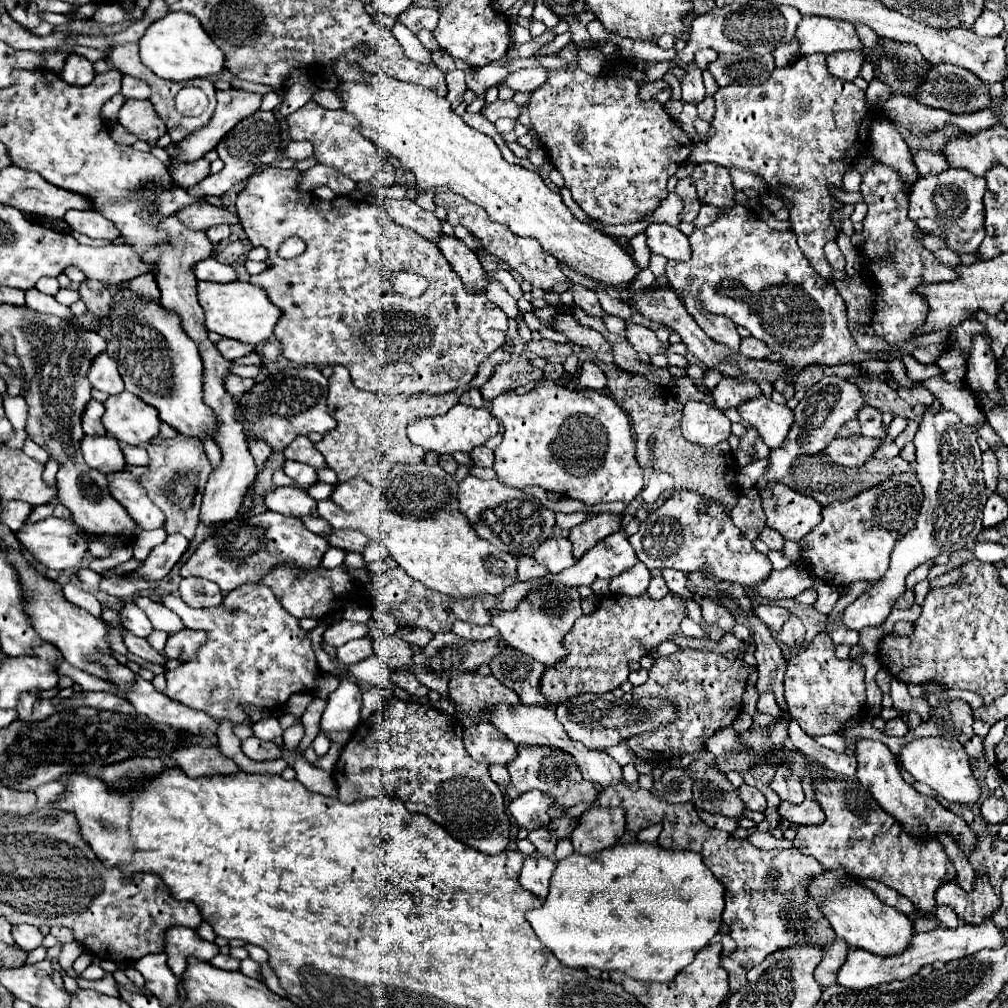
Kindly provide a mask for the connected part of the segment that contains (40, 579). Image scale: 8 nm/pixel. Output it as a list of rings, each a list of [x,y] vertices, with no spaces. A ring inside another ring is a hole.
[[[17,556],[15,562],[17,562],[17,570],[21,574],[21,584],[25,586],[25,592],[29,594],[29,618],[33,618],[33,626],[37,626],[37,634],[41,634],[41,638],[45,642],[53,644],[71,666],[75,666],[91,676],[97,676],[105,682],[113,682],[107,666],[103,666],[99,660],[93,660],[95,654],[115,656],[115,652],[111,650],[109,638],[107,638],[105,624],[99,618],[95,618],[93,614],[89,614],[87,610],[69,604],[63,598],[61,584],[57,584],[55,580],[49,580],[47,576],[33,570],[23,560],[23,556]]]

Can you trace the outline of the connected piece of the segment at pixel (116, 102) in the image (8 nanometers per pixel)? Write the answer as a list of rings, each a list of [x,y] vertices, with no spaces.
[[[115,94],[111,100],[107,100],[101,108],[101,118],[105,118],[105,124],[107,126],[113,126],[117,122],[117,112],[121,110],[125,98],[121,94]]]

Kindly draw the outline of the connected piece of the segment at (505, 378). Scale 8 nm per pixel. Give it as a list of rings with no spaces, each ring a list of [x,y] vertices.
[[[513,354],[507,364],[501,364],[495,368],[495,374],[491,380],[481,386],[481,394],[485,402],[491,402],[495,396],[515,390],[519,386],[525,386],[529,382],[537,382],[543,378],[543,370],[529,364],[529,358]]]

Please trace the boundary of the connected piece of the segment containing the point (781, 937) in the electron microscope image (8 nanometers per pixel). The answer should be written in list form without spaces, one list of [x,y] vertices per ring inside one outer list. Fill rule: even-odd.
[[[625,782],[603,788],[599,794],[599,804],[623,806],[627,810],[627,830],[637,834],[651,824],[663,824],[659,834],[659,844],[663,848],[673,850],[691,850],[703,856],[703,862],[715,874],[715,878],[725,886],[725,910],[723,922],[731,928],[729,936],[735,940],[737,948],[731,956],[723,956],[721,966],[729,972],[731,992],[737,992],[739,986],[745,984],[745,974],[759,962],[767,958],[767,954],[781,950],[783,946],[799,944],[799,942],[821,942],[821,946],[829,946],[835,942],[833,930],[829,930],[829,922],[821,918],[821,912],[813,906],[813,900],[805,894],[805,884],[819,872],[823,866],[805,854],[801,854],[795,846],[787,850],[759,850],[747,840],[739,840],[727,832],[707,826],[697,818],[693,802],[671,804],[659,800],[649,790],[631,788]],[[777,870],[777,880],[767,880],[767,874]]]

